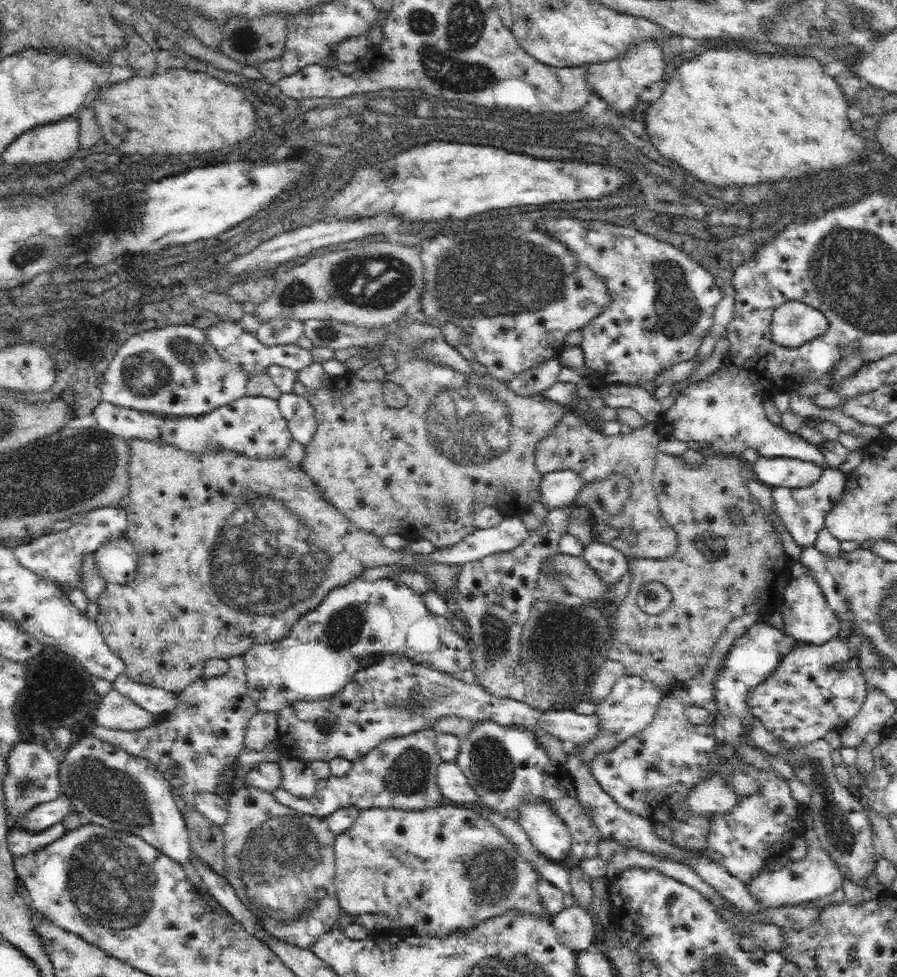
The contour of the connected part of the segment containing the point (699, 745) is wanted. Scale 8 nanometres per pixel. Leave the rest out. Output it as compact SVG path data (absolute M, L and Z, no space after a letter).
M753 613L738 616L728 622L722 637L712 649L708 664L692 678L683 681L687 688L675 690L675 693L668 694L668 698L662 698L656 716L642 732L633 734L591 762L592 774L604 792L621 807L652 821L654 825L664 825L664 828L672 832L674 845L682 850L707 849L711 818L714 817L714 813L691 814L686 810L686 800L691 790L710 774L711 758L716 750L716 737L712 735L710 726L692 724L685 714L687 707L702 707L706 702L712 701L717 671L728 651L738 638L762 618L762 615Z

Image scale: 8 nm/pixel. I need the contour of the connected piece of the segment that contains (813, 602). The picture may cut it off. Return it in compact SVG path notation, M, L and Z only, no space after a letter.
M793 562L783 591L784 600L777 607L781 610L786 635L792 636L796 642L822 645L844 631L836 613L830 609L820 585L799 562Z

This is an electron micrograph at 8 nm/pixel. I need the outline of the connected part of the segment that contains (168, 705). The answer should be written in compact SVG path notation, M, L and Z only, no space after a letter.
M126 673L114 680L113 688L125 697L140 700L144 710L155 713L174 711L179 700L177 693L133 681Z

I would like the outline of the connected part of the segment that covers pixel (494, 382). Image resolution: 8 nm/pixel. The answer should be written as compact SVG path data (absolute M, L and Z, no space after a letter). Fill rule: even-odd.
M402 319L395 333L390 333L386 337L389 348L396 358L397 367L391 373L386 373L382 380L360 379L355 373L348 373L340 376L332 376L327 372L324 374L322 386L318 390L307 392L308 400L315 410L316 432L312 440L305 446L305 453L301 468L304 469L308 476L317 484L327 498L336 507L344 517L352 521L360 530L368 531L376 536L388 536L388 534L399 534L409 541L417 539L428 539L436 547L449 547L460 542L467 534L474 532L477 528L474 525L474 513L477 507L482 505L494 506L508 517L518 517L529 511L533 502L540 501L540 482L543 474L536 469L534 463L534 454L538 442L562 418L569 412L563 404L558 404L544 395L536 394L534 396L520 396L509 390L508 383L495 379L492 375L468 375L455 371L452 367L432 362L427 358L417 358L415 348L424 341L437 340L440 337L438 328L432 326L429 322L422 323L416 319ZM386 380L392 380L400 384L408 395L408 402L402 408L386 408L384 403L384 384Z

